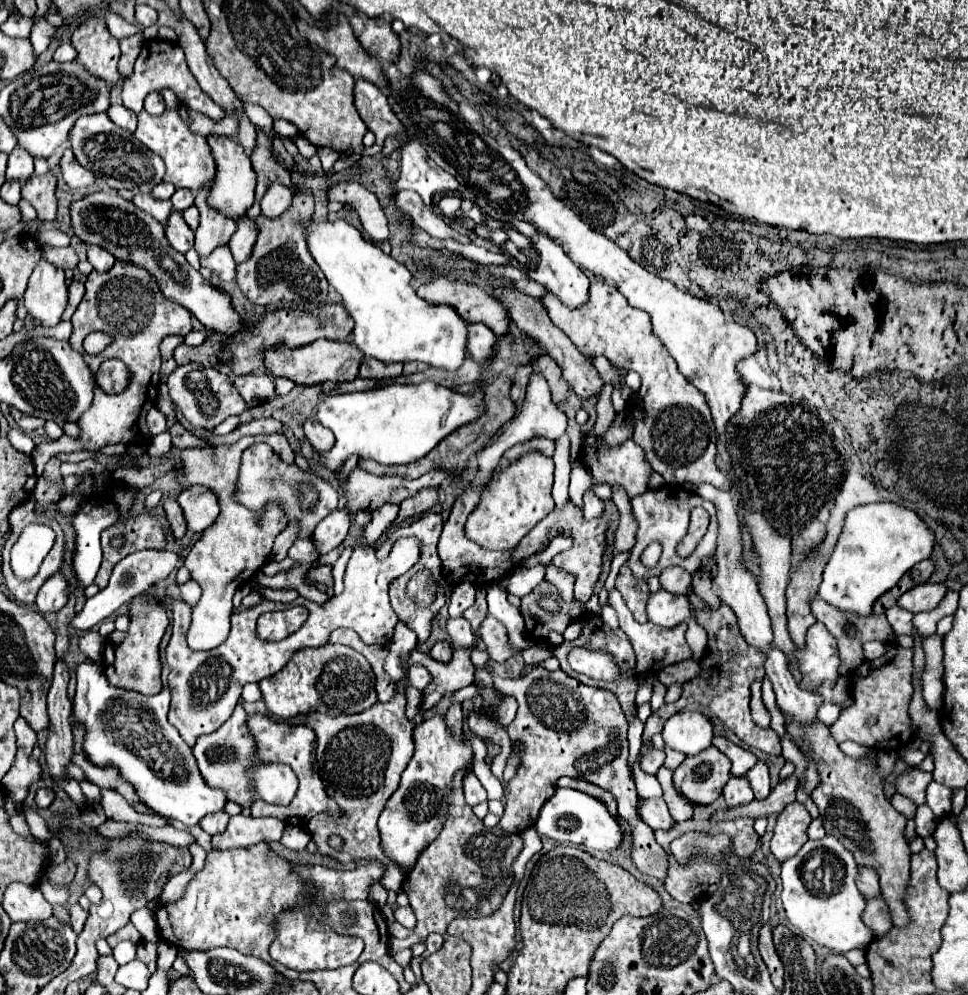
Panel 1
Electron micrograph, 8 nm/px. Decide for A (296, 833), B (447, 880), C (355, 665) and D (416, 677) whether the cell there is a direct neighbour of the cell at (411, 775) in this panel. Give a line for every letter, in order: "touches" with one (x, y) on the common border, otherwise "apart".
A: apart
B: touches (444, 821)
C: apart
D: apart

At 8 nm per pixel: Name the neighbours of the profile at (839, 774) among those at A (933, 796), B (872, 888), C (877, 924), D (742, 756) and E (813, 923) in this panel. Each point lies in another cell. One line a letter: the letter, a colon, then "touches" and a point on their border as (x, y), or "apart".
A: apart
B: touches (876, 872)
C: touches (888, 909)
D: apart
E: touches (844, 847)

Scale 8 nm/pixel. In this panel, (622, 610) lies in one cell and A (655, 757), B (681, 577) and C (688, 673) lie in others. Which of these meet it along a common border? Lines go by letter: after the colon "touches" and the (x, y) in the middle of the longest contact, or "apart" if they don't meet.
A: apart
B: apart
C: touches (671, 664)

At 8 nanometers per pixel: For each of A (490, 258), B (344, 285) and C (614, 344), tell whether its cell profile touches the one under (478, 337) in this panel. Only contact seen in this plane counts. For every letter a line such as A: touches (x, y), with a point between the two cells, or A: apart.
A: apart
B: touches (466, 339)
C: apart

